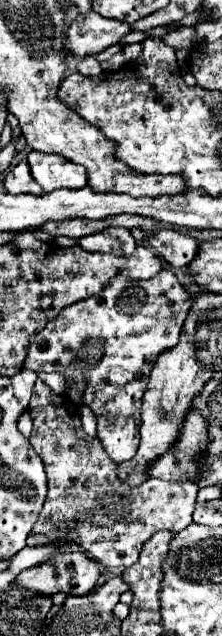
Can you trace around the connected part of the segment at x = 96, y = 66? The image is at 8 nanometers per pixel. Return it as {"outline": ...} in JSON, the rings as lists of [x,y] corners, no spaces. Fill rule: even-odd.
{"outline":[[[89,56],[89,60],[79,60],[77,72],[81,72],[83,76],[99,76],[103,70],[101,70],[101,64],[93,56]]]}

